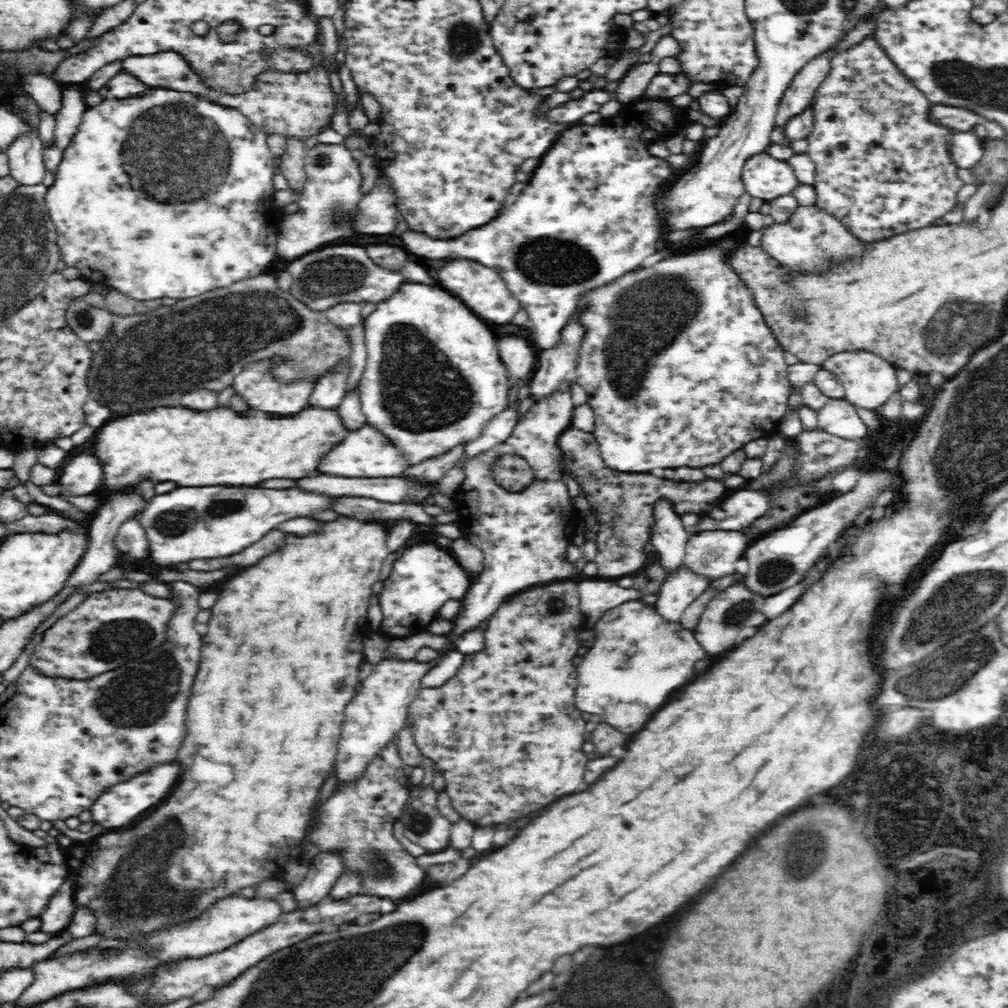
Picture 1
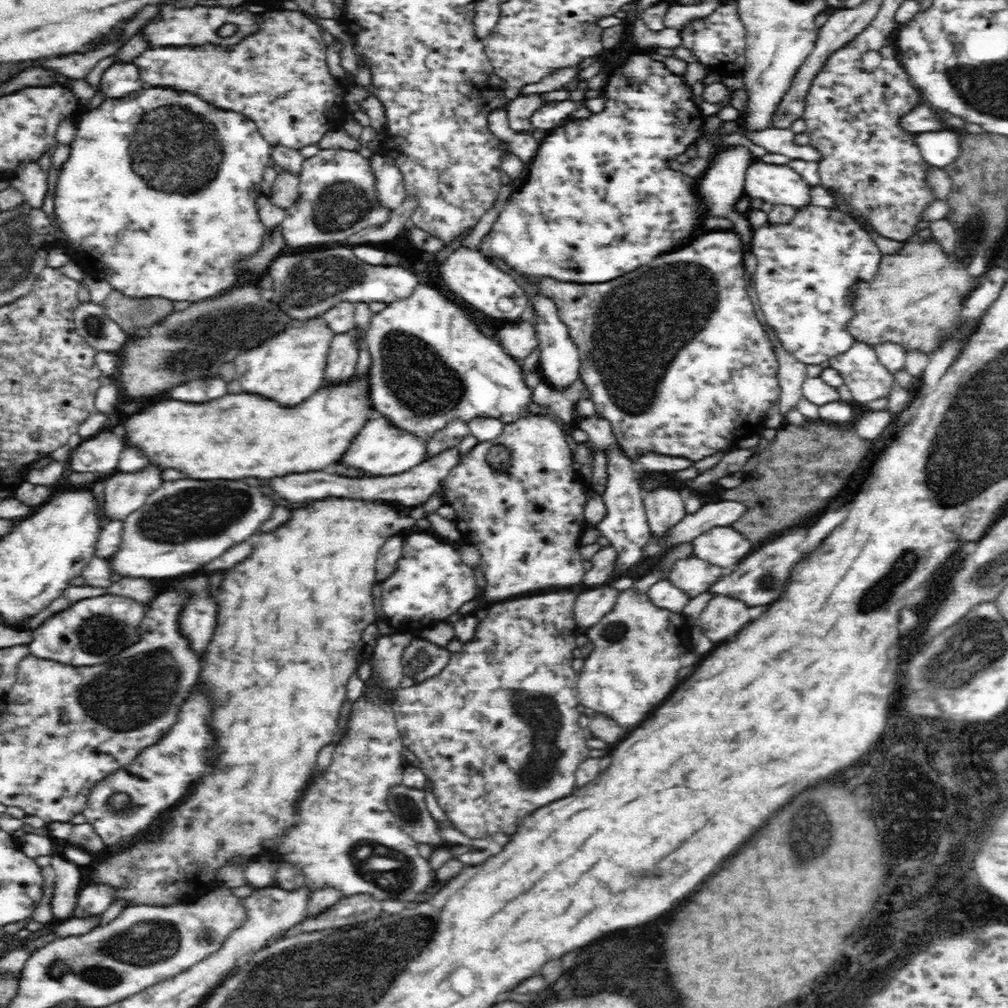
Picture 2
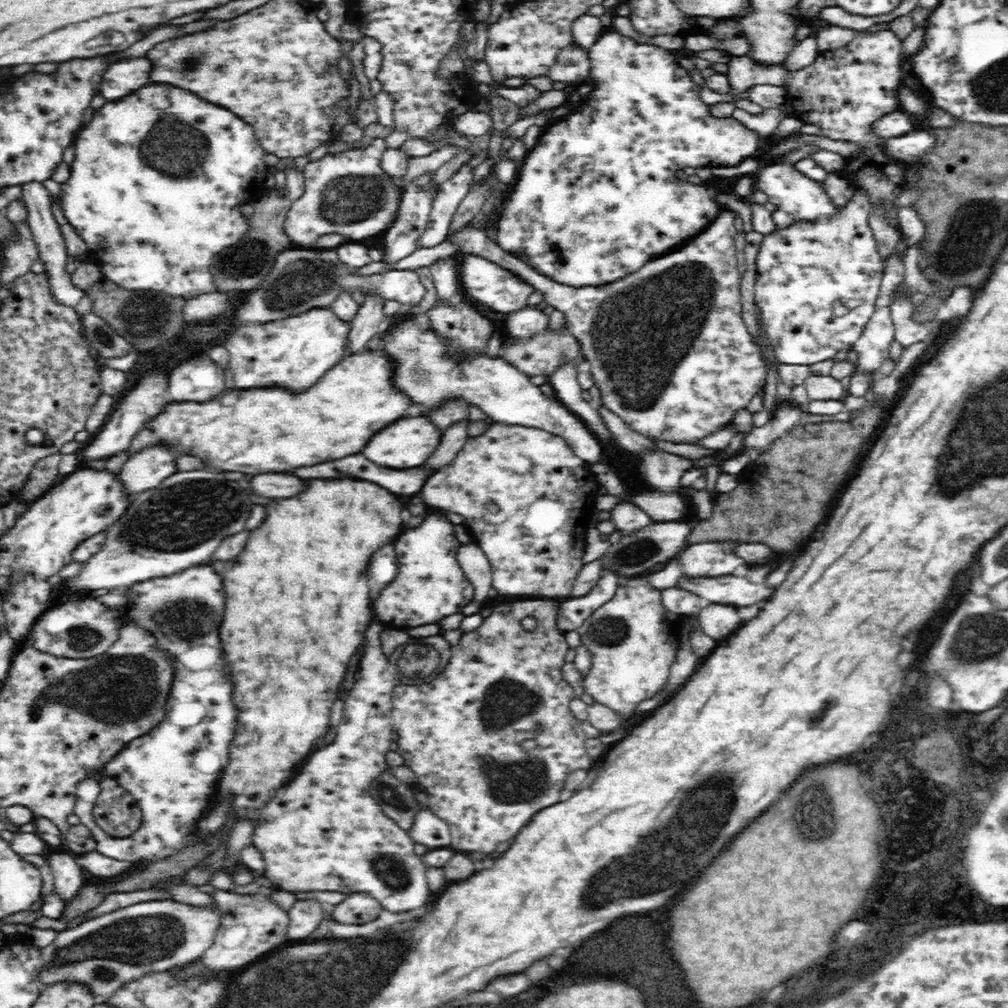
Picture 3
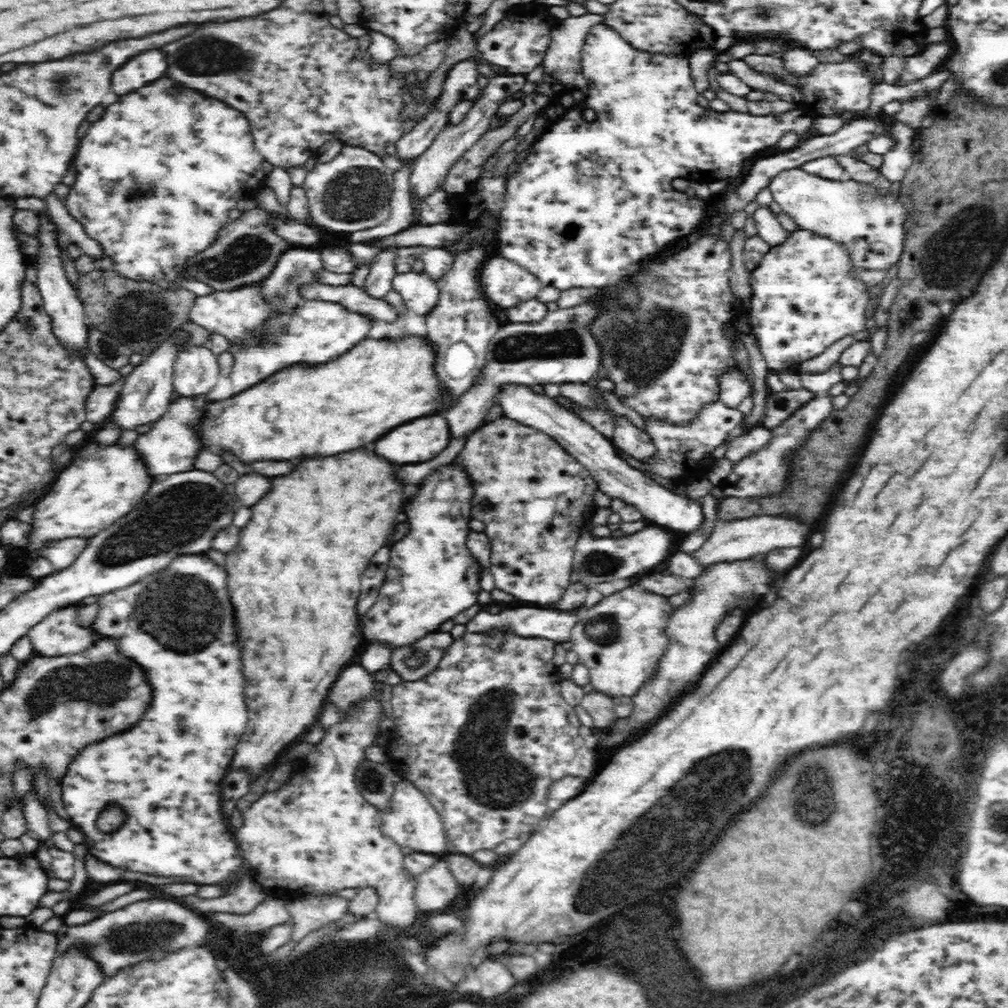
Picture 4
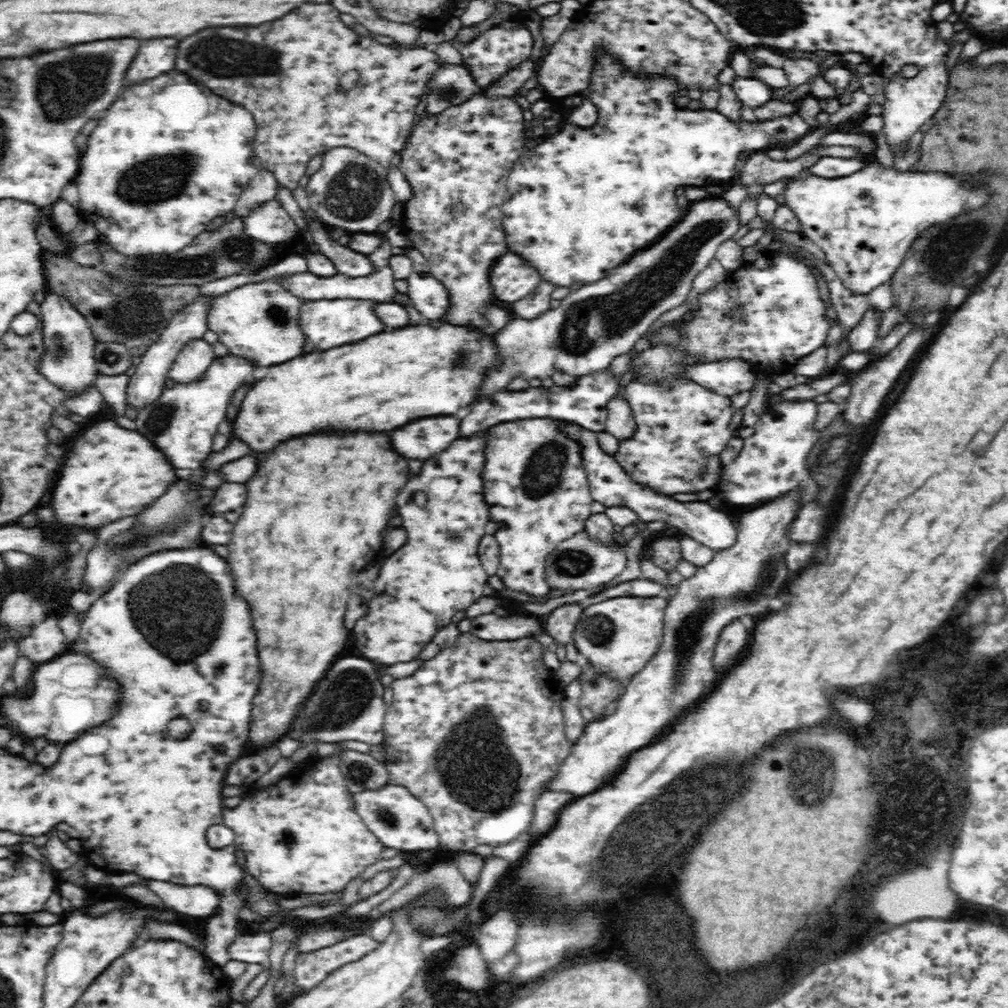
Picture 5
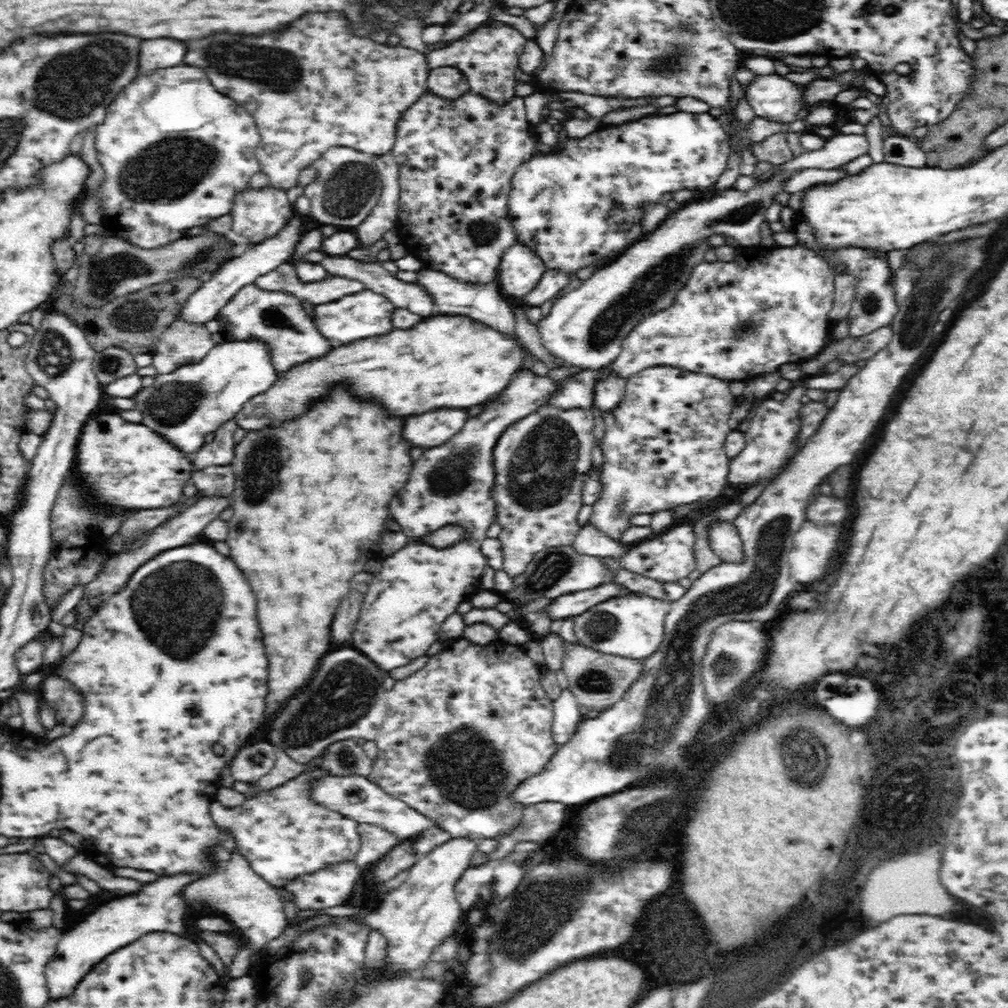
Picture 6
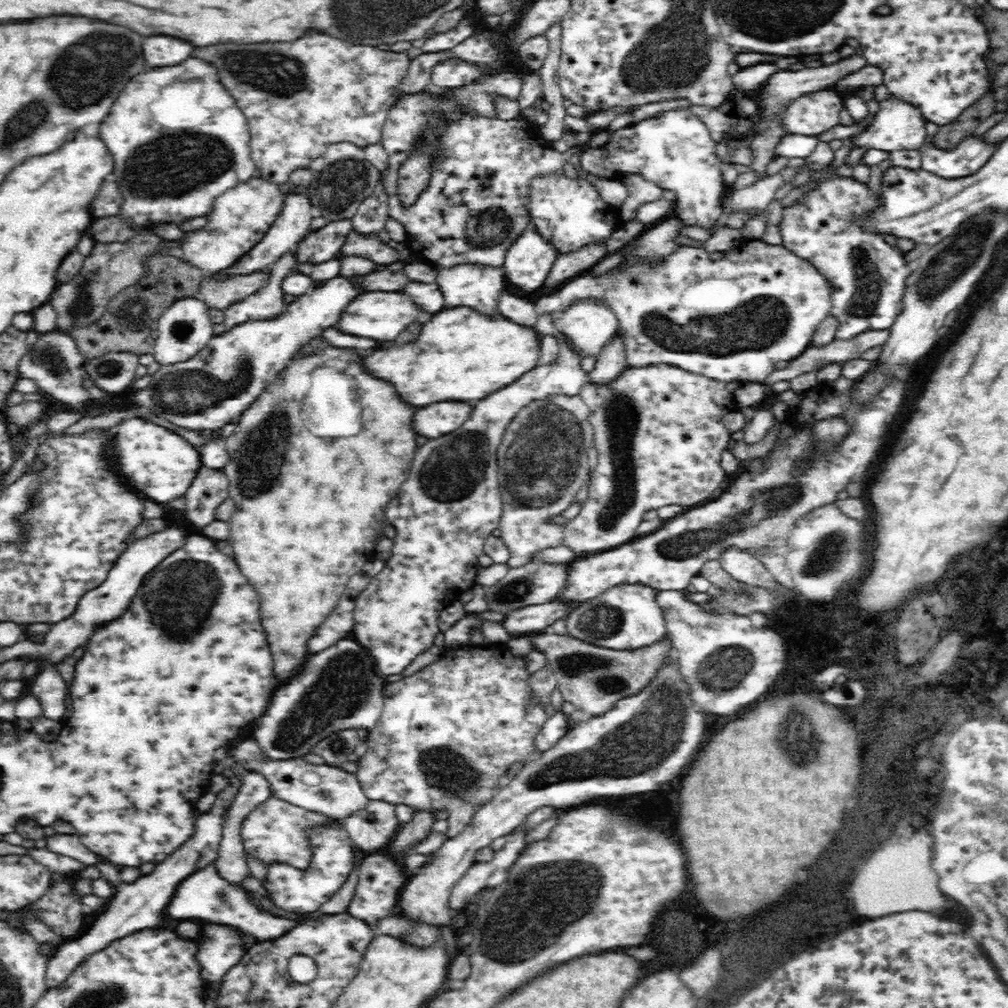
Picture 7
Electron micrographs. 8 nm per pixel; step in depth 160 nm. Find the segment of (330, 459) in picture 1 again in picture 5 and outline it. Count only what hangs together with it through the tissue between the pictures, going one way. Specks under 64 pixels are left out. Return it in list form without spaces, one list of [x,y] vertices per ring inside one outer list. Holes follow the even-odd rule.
[[[452,416],[416,420],[390,434],[392,450],[410,460],[430,460],[456,440],[458,424]]]

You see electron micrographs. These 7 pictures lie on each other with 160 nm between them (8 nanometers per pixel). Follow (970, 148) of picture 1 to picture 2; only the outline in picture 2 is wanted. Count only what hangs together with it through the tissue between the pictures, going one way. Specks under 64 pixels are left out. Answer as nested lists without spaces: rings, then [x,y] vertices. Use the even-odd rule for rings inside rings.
[[[956,130],[918,133],[916,143],[929,164],[943,170],[962,155],[962,139]]]

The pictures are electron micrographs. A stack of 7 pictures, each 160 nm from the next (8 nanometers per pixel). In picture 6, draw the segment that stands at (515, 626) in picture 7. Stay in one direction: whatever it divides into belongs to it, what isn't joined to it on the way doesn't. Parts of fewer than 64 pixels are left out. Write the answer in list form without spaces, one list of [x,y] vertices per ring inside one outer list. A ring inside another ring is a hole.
[[[615,580],[601,584],[596,588],[581,590],[564,596],[559,596],[551,600],[546,607],[550,620],[554,619],[557,623],[568,617],[574,617],[590,610],[593,606],[606,602],[618,596],[628,596],[632,591],[624,585],[616,583]]]

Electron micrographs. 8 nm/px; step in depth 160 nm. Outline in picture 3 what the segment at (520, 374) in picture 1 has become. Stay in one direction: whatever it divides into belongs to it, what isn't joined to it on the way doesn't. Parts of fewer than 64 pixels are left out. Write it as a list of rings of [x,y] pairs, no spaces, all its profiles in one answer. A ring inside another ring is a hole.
[[[528,306],[526,310],[518,310],[511,313],[504,323],[506,325],[507,338],[514,340],[526,340],[536,336],[548,328],[549,317],[535,306]]]

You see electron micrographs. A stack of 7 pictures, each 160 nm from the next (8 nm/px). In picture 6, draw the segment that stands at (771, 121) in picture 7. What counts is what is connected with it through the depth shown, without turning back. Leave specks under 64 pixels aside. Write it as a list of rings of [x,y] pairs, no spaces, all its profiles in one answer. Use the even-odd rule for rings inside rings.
[[[770,74],[770,76],[755,77],[744,89],[744,94],[746,102],[750,104],[756,115],[772,119],[772,121],[776,119],[776,121],[794,122],[798,111],[803,108],[801,94],[804,88],[805,86],[796,86],[791,82],[786,82],[782,76]]]

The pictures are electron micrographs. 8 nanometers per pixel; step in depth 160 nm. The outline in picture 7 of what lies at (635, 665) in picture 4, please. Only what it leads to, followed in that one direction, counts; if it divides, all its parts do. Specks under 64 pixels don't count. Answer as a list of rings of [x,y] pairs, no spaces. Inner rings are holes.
[[[622,584],[604,594],[588,599],[566,618],[570,637],[610,650],[638,650],[668,639],[666,621],[655,600],[657,589],[643,584]]]

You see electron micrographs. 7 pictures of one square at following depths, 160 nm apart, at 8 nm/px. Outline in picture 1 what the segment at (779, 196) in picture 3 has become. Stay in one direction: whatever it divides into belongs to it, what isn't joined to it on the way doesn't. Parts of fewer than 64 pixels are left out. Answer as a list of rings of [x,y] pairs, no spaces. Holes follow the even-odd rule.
[[[767,150],[754,153],[744,161],[741,179],[745,192],[765,202],[790,195],[799,184],[787,162],[772,158]]]

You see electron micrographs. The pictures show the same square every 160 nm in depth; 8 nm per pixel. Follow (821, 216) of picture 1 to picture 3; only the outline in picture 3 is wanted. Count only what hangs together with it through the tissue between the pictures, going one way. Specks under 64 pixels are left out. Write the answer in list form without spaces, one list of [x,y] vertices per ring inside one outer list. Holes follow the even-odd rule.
[[[856,191],[854,198],[850,200],[850,204],[842,210],[835,212],[829,217],[818,217],[814,222],[810,221],[795,221],[787,228],[777,228],[776,230],[763,234],[758,254],[755,256],[755,301],[760,310],[760,322],[766,330],[766,334],[773,346],[775,356],[780,363],[786,364],[801,364],[811,366],[816,362],[824,362],[824,360],[833,360],[834,356],[842,350],[853,348],[854,343],[862,334],[864,327],[868,324],[871,316],[875,312],[875,302],[881,294],[882,282],[882,256],[878,252],[878,244],[874,239],[874,234],[868,225],[869,204],[867,204],[866,196],[863,196],[862,191]]]

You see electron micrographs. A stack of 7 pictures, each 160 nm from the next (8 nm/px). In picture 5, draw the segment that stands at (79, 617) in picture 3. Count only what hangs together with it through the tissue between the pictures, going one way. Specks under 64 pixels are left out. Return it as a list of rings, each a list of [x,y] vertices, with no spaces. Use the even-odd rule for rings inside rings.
[[[49,615],[44,622],[37,624],[25,638],[18,641],[20,655],[26,656],[36,666],[51,661],[72,650],[72,642],[60,627],[60,617]]]

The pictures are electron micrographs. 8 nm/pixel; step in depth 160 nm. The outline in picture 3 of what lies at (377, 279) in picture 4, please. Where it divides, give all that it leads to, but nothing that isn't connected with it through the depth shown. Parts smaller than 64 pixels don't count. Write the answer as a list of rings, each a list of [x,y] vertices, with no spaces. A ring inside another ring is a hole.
[[[424,174],[424,176],[416,178],[404,188],[400,195],[396,221],[384,233],[384,254],[382,258],[384,261],[390,261],[391,263],[392,261],[411,255],[418,249],[418,240],[425,233],[427,225],[429,224],[431,202],[434,196],[436,196],[436,193],[432,191],[432,183],[430,183],[432,175]],[[368,297],[349,322],[345,338],[345,356],[362,353],[366,344],[385,329],[389,317],[382,311],[384,300]]]

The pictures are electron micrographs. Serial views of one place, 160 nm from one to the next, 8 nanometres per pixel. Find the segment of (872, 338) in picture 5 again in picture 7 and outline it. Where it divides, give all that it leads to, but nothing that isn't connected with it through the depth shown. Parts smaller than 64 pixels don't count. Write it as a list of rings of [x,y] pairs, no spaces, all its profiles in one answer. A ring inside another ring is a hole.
[[[818,141],[810,157],[805,159],[808,164],[813,164],[810,171],[814,172],[812,180],[816,181],[817,184],[814,189],[798,198],[794,204],[782,208],[783,220],[779,229],[782,236],[782,246],[798,256],[806,257],[828,279],[833,299],[830,313],[836,315],[840,321],[840,328],[836,330],[835,338],[849,339],[870,329],[890,328],[896,315],[903,307],[905,278],[917,267],[917,263],[916,260],[907,262],[904,259],[904,254],[892,248],[882,235],[871,234],[871,232],[860,229],[854,223],[854,218],[851,218],[854,213],[863,213],[871,209],[873,205],[871,192],[867,184],[861,183],[853,177],[838,176],[835,169],[831,168],[834,158],[834,150],[830,148],[830,144]]]

